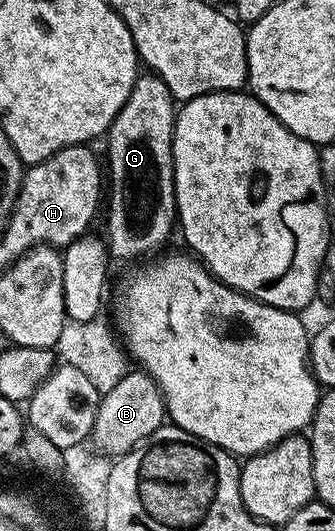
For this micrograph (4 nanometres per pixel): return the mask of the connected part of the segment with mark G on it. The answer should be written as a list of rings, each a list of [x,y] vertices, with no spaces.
[[[152,72],[138,73],[135,84],[131,88],[131,92],[127,96],[123,108],[119,108],[115,120],[111,123],[107,131],[107,139],[109,138],[109,166],[107,162],[107,202],[109,198],[109,215],[105,218],[105,231],[103,231],[103,234],[107,239],[107,254],[110,259],[122,258],[123,261],[130,261],[129,263],[132,263],[134,260],[141,260],[146,256],[156,255],[164,247],[161,245],[168,240],[169,233],[172,230],[174,233],[175,223],[177,222],[177,197],[175,196],[175,188],[173,187],[173,123],[176,120],[177,110],[175,109],[175,100],[171,96],[167,84],[163,84],[163,80]]]

